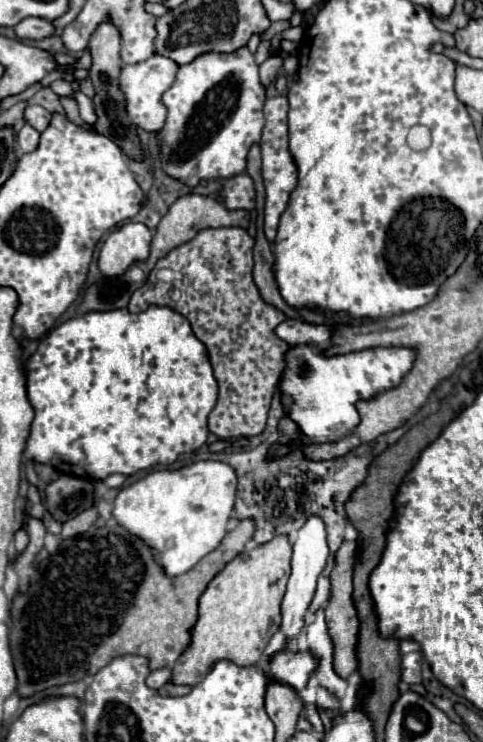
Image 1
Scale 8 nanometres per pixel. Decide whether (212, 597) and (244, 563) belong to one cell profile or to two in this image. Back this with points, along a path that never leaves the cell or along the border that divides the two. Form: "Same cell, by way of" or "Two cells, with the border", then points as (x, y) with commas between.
Same cell, by way of (213, 599)

